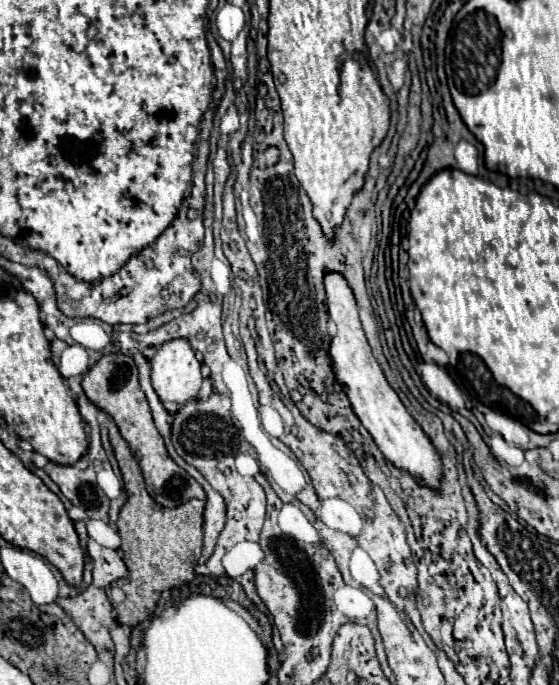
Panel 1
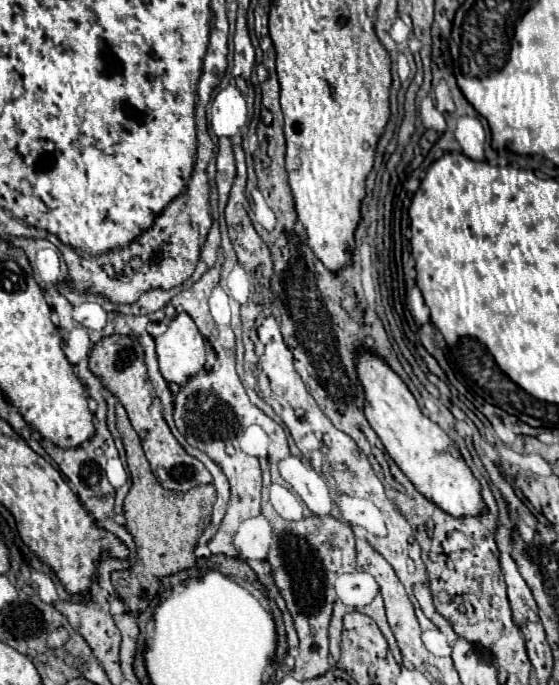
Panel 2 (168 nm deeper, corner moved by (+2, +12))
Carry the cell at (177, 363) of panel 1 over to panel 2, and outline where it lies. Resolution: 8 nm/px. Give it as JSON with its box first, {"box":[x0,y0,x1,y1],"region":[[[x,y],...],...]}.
{"box":[155,312,205,386],"region":[[[187,312],[177,314],[155,342],[159,370],[167,382],[183,386],[205,364],[205,338]]]}

